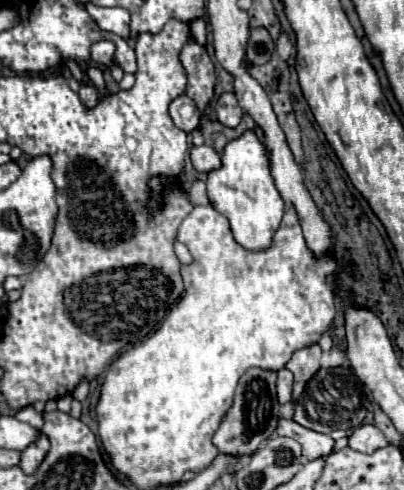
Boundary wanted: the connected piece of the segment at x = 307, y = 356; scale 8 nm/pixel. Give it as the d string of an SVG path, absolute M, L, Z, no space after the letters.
M314 343L306 349L294 351L294 357L290 357L290 361L286 363L286 369L290 369L294 375L294 399L302 393L308 379L320 369L320 357L322 349L318 343Z

